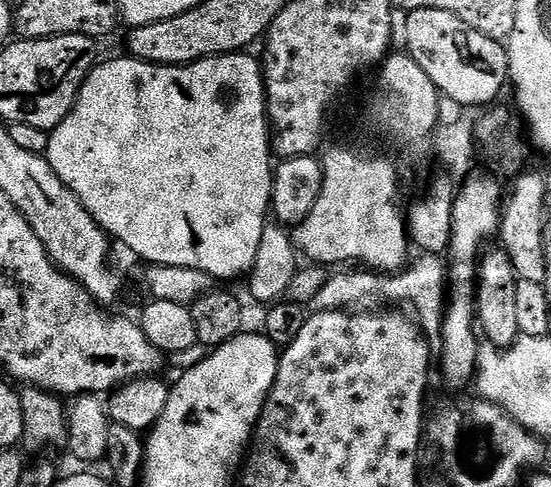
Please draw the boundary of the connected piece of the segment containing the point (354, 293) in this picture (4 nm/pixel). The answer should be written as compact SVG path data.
M421 254L418 257L417 261L414 259L404 270L392 274L378 274L373 270L364 270L365 272L341 272L338 276L330 275L311 301L312 307L318 312L339 312L360 309L364 305L361 304L364 300L369 306L413 304L412 315L421 325L426 337L440 337L441 325L445 323L447 289L451 284L449 264L444 255Z

